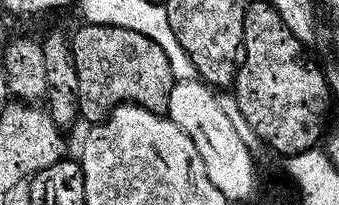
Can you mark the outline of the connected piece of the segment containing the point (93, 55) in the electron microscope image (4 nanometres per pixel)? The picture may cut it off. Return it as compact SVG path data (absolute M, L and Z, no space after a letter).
M81 24L69 36L77 70L79 116L87 119L88 125L100 124L116 104L136 104L150 112L166 113L169 94L177 81L161 46L153 38L123 26Z

